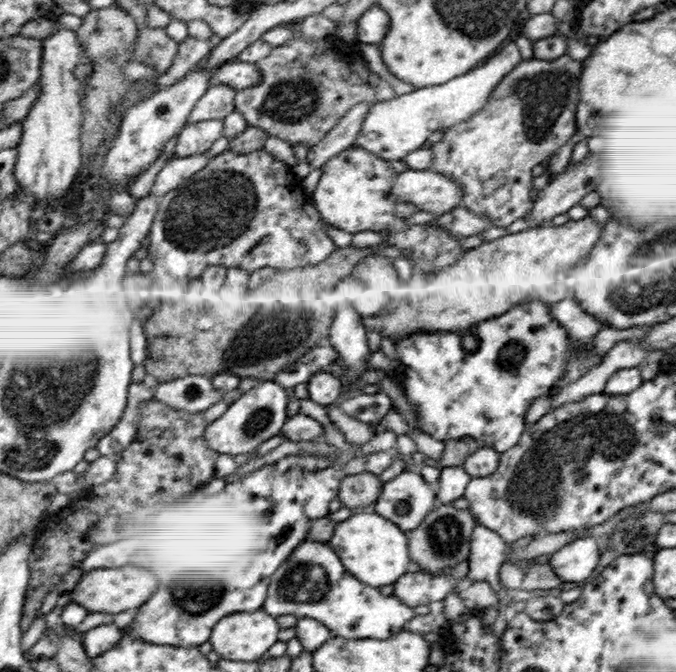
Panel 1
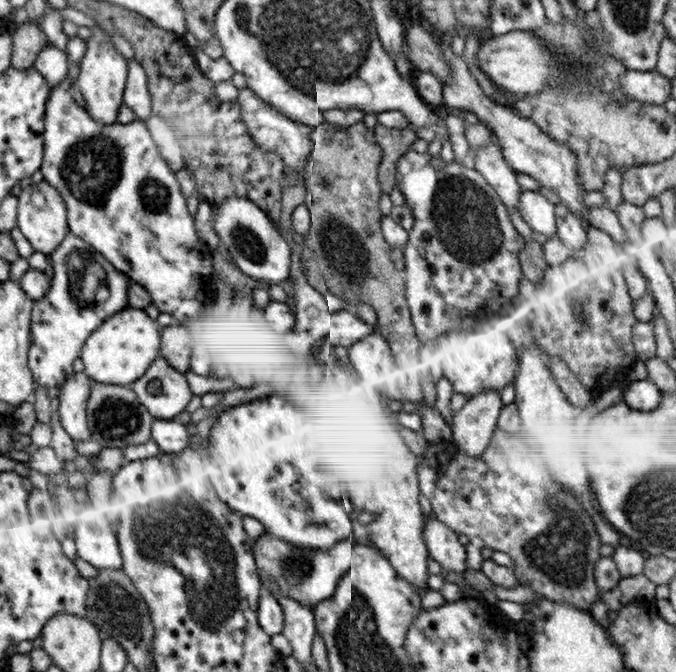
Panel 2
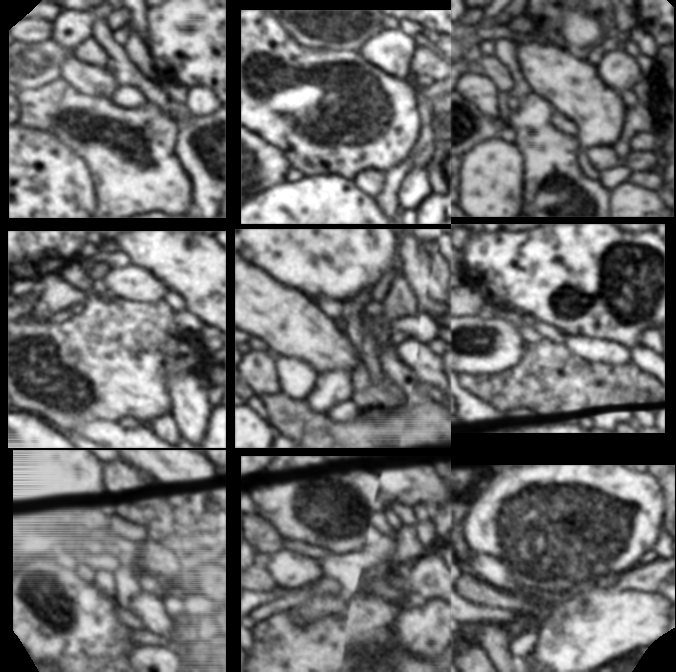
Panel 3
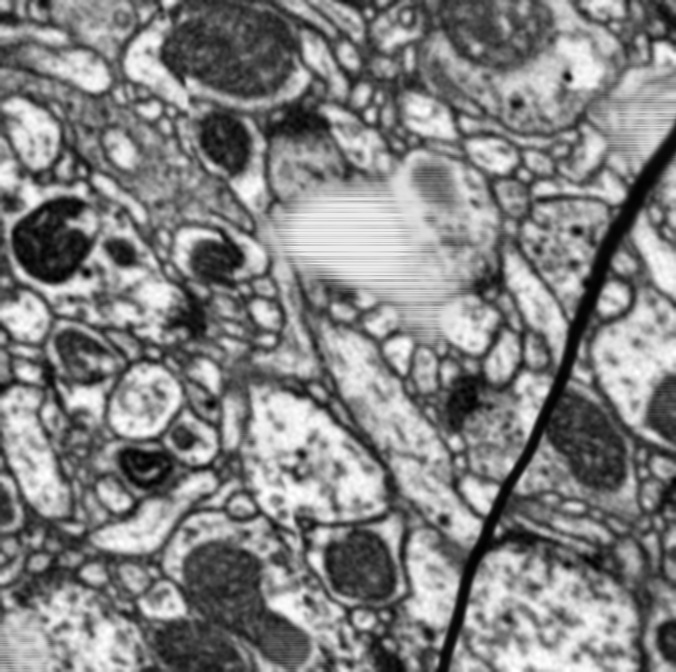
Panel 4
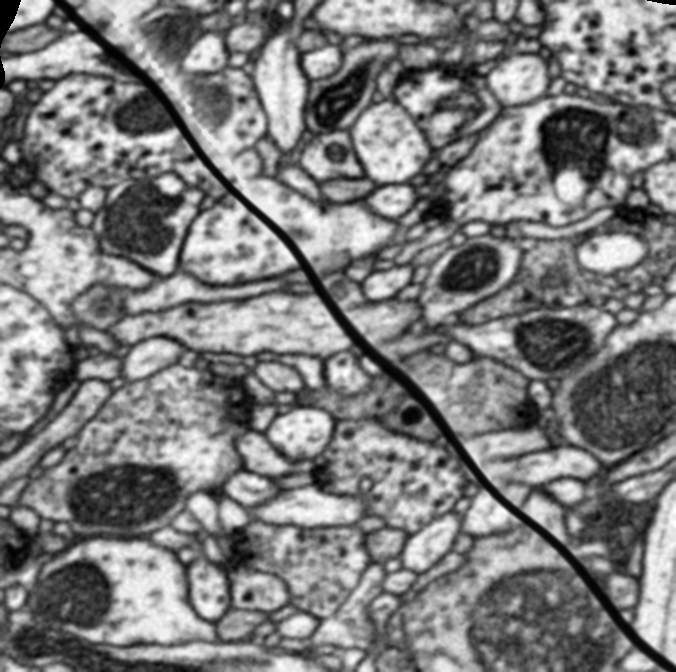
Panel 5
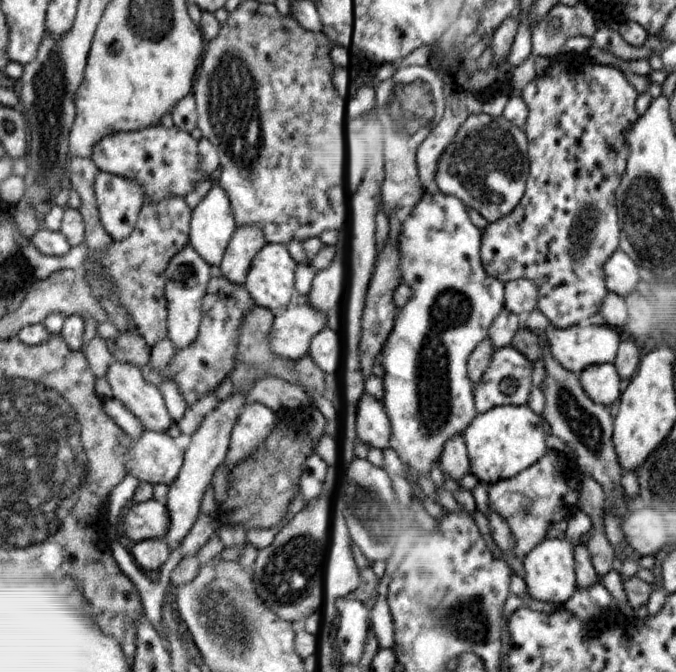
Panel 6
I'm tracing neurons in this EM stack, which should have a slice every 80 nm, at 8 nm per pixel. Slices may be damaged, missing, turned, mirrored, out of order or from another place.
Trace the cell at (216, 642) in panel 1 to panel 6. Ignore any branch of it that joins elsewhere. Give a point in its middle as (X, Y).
(549, 566)

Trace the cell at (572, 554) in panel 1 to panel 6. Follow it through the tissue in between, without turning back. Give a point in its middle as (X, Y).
(621, 277)

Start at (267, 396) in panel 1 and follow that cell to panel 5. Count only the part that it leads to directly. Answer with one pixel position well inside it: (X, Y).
(461, 277)

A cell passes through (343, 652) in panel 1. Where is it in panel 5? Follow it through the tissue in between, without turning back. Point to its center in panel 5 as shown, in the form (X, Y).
(350, 10)

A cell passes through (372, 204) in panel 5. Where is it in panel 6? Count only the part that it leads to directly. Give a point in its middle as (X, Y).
(453, 460)

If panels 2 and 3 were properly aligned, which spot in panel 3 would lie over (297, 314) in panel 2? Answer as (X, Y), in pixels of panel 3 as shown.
(396, 373)

